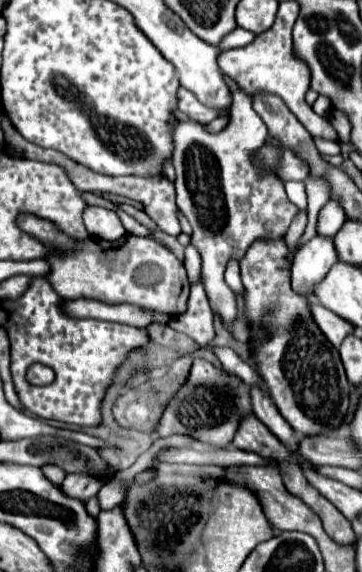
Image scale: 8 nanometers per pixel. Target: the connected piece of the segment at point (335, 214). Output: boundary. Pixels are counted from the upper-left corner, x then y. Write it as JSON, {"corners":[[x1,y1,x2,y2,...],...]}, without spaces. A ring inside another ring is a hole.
{"corners":[[329,200,319,212,317,234,323,238,333,238,337,230,343,226,343,222,345,222,345,216,341,212,341,206,335,200]]}

